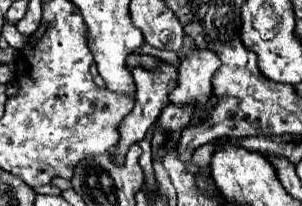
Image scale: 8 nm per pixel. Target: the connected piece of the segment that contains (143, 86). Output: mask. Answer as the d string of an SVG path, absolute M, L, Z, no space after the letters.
M163 63L159 69L155 71L149 71L145 67L135 67L133 69L133 79L135 79L135 85L137 85L137 91L135 91L135 107L133 111L123 119L123 123L119 125L119 133L121 133L121 139L117 143L117 149L115 149L115 159L117 163L123 163L123 157L129 149L131 143L137 143L141 139L145 139L145 133L147 129L159 119L159 113L161 109L169 103L167 95L171 93L171 89L175 87L175 81L177 81L177 69L169 63Z

